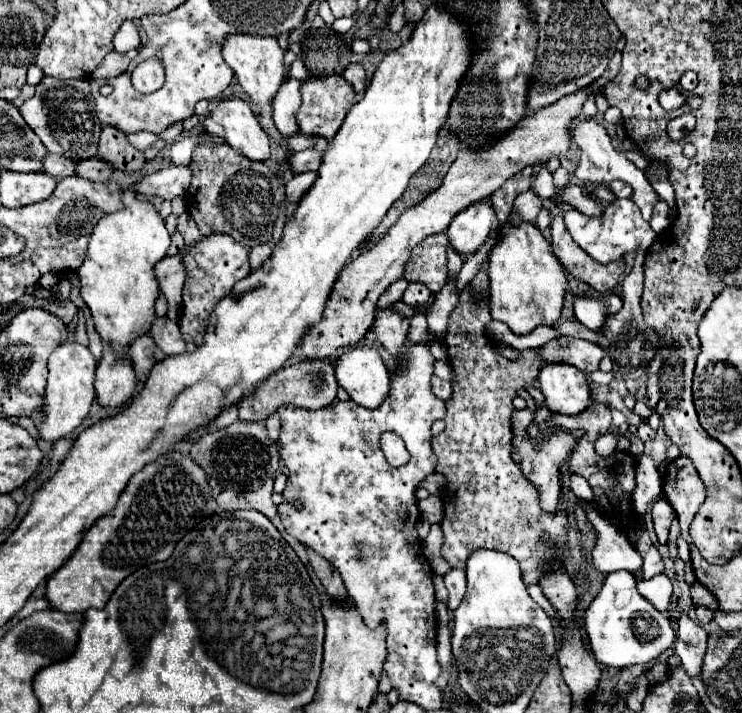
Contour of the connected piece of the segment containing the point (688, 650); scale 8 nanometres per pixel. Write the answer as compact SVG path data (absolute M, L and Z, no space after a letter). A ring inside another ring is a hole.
M678 619L678 637L674 643L674 651L682 659L682 665L690 677L698 677L698 679L702 677L702 661L704 661L704 653L706 653L706 641L708 641L708 633L698 623L694 623L692 619Z

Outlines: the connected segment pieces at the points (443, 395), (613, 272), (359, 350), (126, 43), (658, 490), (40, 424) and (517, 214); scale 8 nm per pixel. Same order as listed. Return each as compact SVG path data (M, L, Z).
M434 375L434 377L432 377L432 393L434 393L438 399L446 401L446 399L452 395L452 385L450 385L448 381L440 381L440 379Z
M560 215L554 217L550 223L550 245L554 255L566 267L568 273L582 279L584 283L588 283L600 293L612 291L624 273L624 267L626 267L624 259L602 265L602 263L596 263L592 257L588 257L584 249L580 249L574 243Z
M346 347L336 361L336 379L352 401L366 409L382 405L390 391L390 371L372 347Z
M124 21L114 37L114 49L118 53L126 53L130 49L140 47L140 35L138 35L138 27L134 21Z
M642 455L638 459L638 467L636 467L636 489L632 493L634 513L644 517L652 499L660 497L660 495L662 495L662 481L658 475L658 469L650 457Z
M74 341L62 343L48 359L48 385L46 385L46 405L44 405L44 417L36 419L34 425L42 433L42 439L56 441L70 431L74 431L82 419L88 415L90 405L94 401L94 371L96 371L96 359L88 351L88 347L82 347Z
M526 191L526 193L520 193L514 201L514 211L510 215L510 221L516 225L520 221L526 221L526 223L532 223L534 217L540 213L542 209L542 199L534 193L534 191Z

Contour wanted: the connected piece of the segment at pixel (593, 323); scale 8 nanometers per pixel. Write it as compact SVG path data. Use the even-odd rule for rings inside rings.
M608 295L604 299L592 297L574 297L574 317L588 327L590 331L600 331L608 315L614 315L622 309L622 299L618 295Z

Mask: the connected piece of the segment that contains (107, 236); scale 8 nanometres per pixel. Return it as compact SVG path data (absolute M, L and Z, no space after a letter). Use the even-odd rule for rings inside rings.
M124 191L124 211L102 217L90 237L88 255L78 269L80 295L92 313L96 333L110 343L118 359L130 359L128 349L134 339L146 335L156 319L154 303L160 295L160 285L154 275L154 265L166 257L170 233L156 209L138 199L134 191Z

